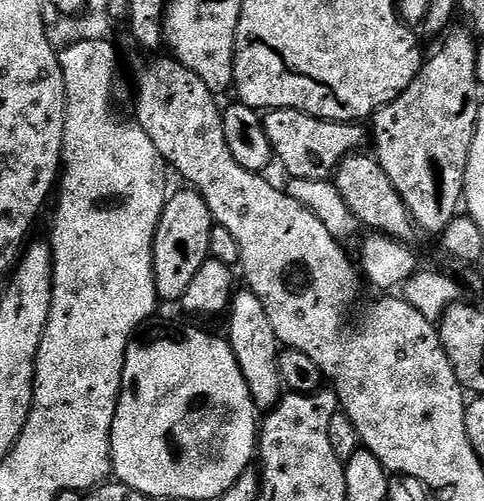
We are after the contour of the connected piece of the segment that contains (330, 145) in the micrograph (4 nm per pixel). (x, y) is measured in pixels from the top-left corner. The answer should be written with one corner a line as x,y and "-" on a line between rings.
271,108
261,117
268,136
273,159
287,172
290,180
330,180
346,156
353,156
362,143
367,143
368,132
361,123
341,124
335,120
318,120
291,108

